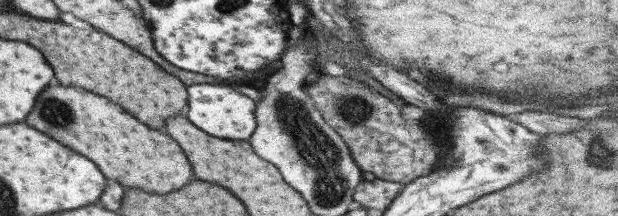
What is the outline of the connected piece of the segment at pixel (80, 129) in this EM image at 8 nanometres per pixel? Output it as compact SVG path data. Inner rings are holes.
M62 85L46 87L46 93L40 93L38 105L34 105L26 123L88 157L98 165L106 179L116 179L125 188L136 187L151 195L164 195L192 181L192 167L176 141L148 129L138 119L130 117L120 105L86 89Z

